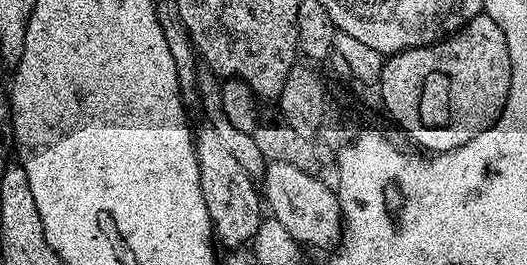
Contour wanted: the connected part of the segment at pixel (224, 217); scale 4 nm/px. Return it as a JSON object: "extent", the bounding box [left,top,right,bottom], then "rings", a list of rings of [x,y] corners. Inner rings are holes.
{"extent":[194,125,261,248],"rings":[[[203,125],[194,136],[194,141],[195,156],[201,173],[201,193],[205,193],[205,205],[209,209],[214,238],[227,247],[246,248],[261,222],[261,195],[257,190],[256,180],[248,171],[241,169],[241,165],[237,165],[237,160],[231,156],[231,151],[227,150],[221,137],[217,137],[211,126]]]}

